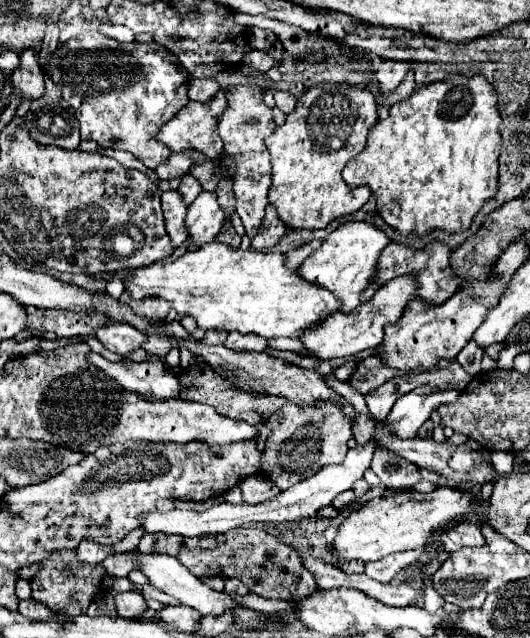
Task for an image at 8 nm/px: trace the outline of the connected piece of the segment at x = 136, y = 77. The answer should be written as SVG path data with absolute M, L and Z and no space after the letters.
M86 29L83 31L83 42L75 38L67 40L63 46L57 48L55 56L51 56L47 72L51 74L53 82L61 88L63 98L75 110L75 116L81 122L81 140L95 140L103 148L133 152L147 168L153 170L159 164L165 164L173 154L171 148L157 140L161 124L169 122L175 116L175 112L179 112L189 102L187 80L175 68L179 60L159 44L153 44L153 52L143 52L143 48L133 50L127 44L121 44L117 40L103 40L97 35L102 35L106 39L100 32Z

